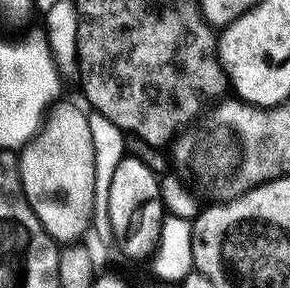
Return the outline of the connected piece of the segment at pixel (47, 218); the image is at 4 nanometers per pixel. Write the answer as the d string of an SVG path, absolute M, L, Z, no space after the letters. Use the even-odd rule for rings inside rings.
M62 103L51 107L42 127L21 149L18 165L24 194L36 218L40 218L44 230L53 240L57 240L59 245L69 246L83 239L82 235L94 220L96 154L87 109Z

